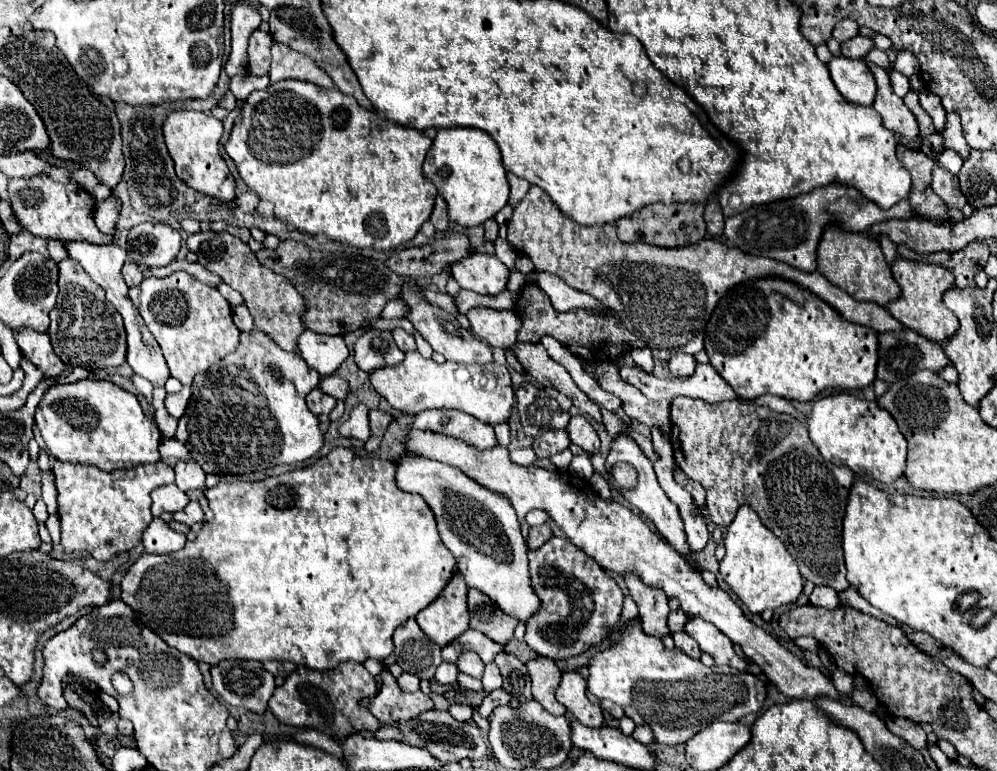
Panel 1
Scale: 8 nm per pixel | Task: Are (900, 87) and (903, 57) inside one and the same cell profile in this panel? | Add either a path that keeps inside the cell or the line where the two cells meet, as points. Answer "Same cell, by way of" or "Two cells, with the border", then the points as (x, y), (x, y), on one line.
Two cells, with the border (893, 69), (897, 70), (898, 72), (901, 72), (902, 74), (904, 74), (904, 76), (909, 77)

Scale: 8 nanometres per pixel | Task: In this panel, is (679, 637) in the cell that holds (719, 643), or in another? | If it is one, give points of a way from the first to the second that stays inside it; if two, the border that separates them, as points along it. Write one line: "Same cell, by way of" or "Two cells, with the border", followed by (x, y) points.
Two cells, with the border (683, 631), (686, 634), (688, 634), (688, 636), (691, 636), (694, 640), (696, 640), (698, 646), (700, 647), (701, 653)

